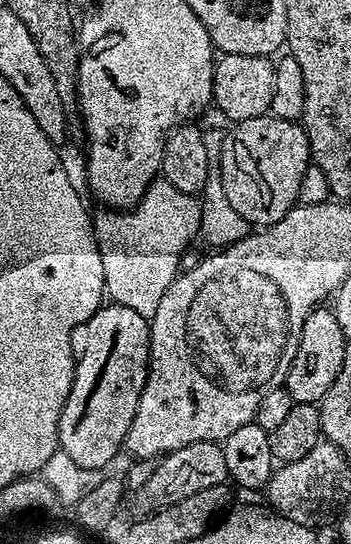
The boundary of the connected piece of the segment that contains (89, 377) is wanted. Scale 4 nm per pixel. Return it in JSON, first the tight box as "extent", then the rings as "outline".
{"extent":[59,302,151,470],"outline":[[[108,302],[98,307],[85,325],[87,336],[83,339],[83,352],[75,360],[75,376],[69,397],[59,418],[59,447],[69,455],[74,464],[87,470],[101,470],[117,452],[124,450],[127,434],[137,413],[137,401],[145,389],[147,370],[151,364],[151,325],[148,319],[125,305]]]}

